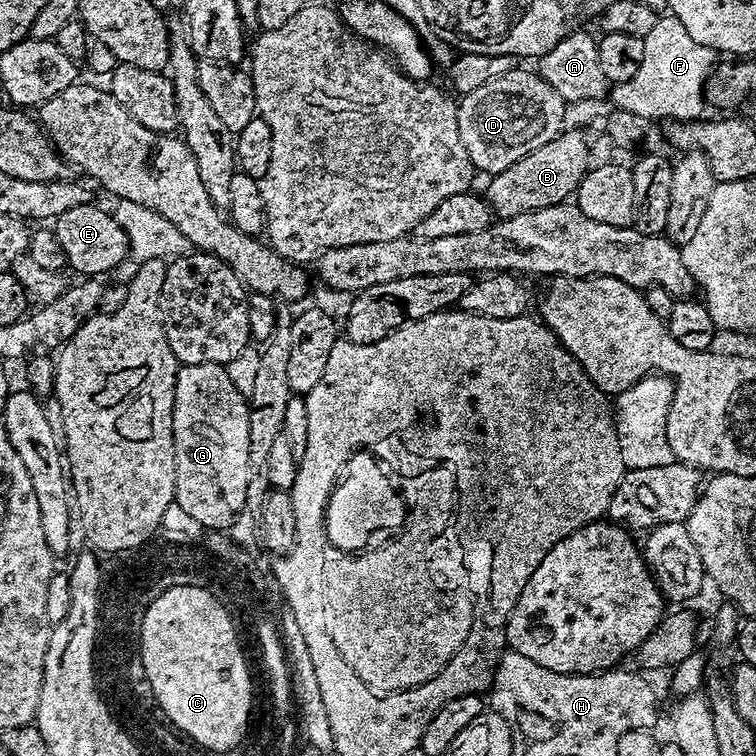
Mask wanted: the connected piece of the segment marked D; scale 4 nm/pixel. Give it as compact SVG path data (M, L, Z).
M517 70L504 73L473 92L464 94L456 110L458 134L462 134L462 146L466 146L466 154L473 169L480 171L481 168L487 174L495 174L514 166L518 158L526 158L526 154L546 146L565 127L564 109L566 103L559 96L558 90L552 89L535 71Z

